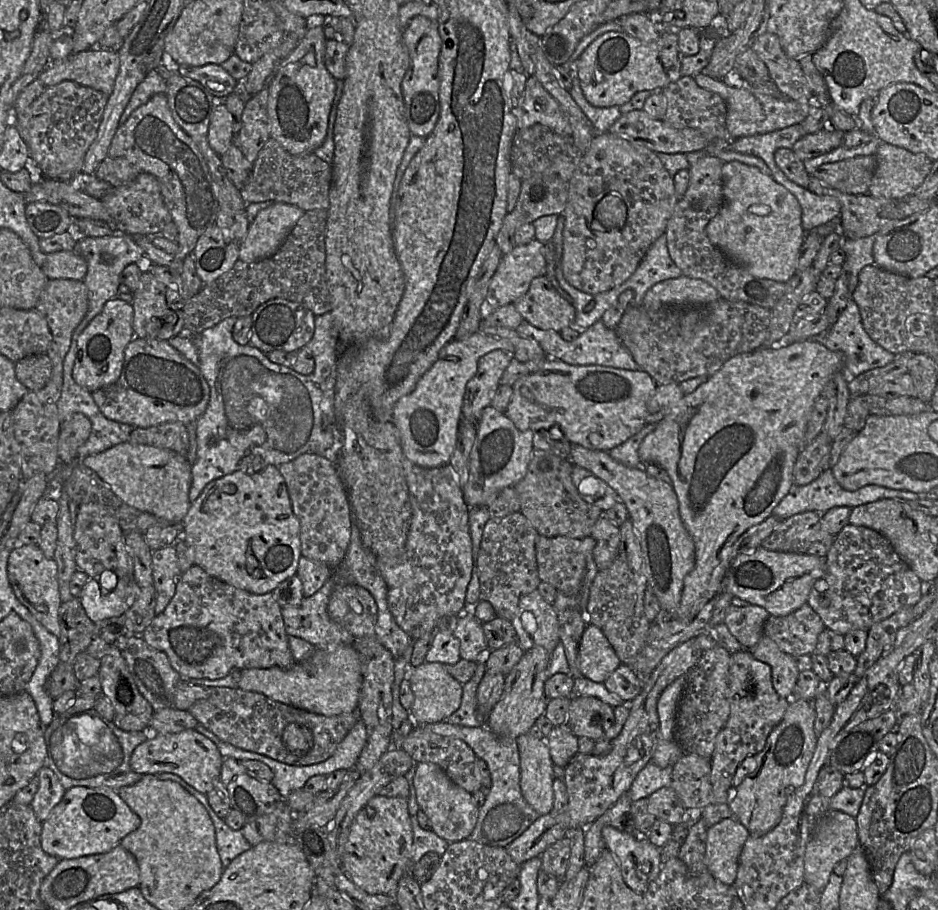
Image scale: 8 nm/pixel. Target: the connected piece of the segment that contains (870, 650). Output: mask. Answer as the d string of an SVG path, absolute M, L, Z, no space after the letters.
M904 607L888 618L872 625L868 630L864 651L856 659L854 675L858 680L893 644L898 630L914 620L912 607Z

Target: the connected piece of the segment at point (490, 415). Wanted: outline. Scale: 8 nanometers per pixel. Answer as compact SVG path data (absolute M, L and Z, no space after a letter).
M491 404L483 409L478 422L475 443L470 454L468 481L461 489L463 498L469 508L475 506L487 507L501 489L514 487L525 476L534 449L533 435L532 430L519 430L505 413L499 412Z

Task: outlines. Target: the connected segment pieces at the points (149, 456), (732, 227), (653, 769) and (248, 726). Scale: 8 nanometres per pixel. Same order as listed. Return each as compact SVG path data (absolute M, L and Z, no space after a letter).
M120 443L104 452L85 457L82 463L93 470L123 502L138 510L151 513L163 522L181 523L189 509L192 465L187 457L176 452L147 445Z
M739 161L725 162L722 167L723 203L706 226L711 243L725 257L758 278L787 282L797 271L798 254L806 237L802 227L802 209L796 197L772 176L755 166Z
M652 761L637 774L627 794L632 802L648 798L663 787L670 787L673 767L660 768Z
M210 687L210 693L188 711L222 741L293 766L313 765L328 759L360 720L358 707L347 714L324 716L239 687Z

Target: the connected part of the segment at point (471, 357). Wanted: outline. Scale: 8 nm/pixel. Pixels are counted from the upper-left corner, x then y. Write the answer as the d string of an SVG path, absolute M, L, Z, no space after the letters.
M480 330L466 339L453 339L442 348L438 359L419 379L415 389L397 401L393 411L393 422L399 430L403 454L408 460L425 468L449 464L458 440L466 384L475 375L480 357L496 349L513 356L514 346L508 339L496 338Z

